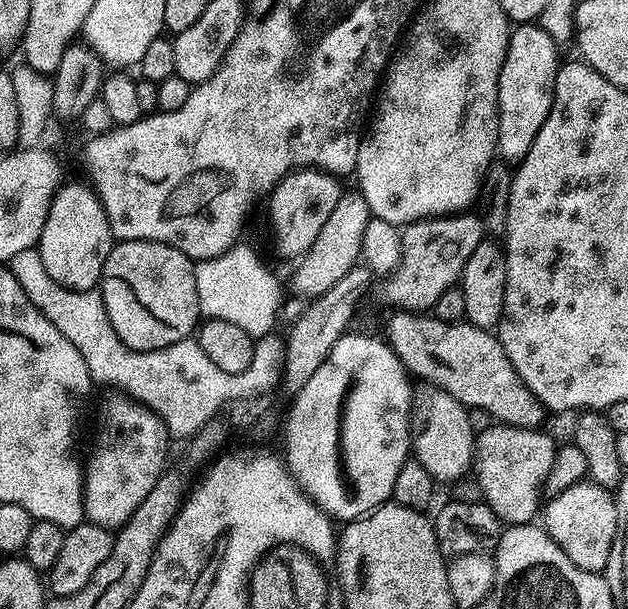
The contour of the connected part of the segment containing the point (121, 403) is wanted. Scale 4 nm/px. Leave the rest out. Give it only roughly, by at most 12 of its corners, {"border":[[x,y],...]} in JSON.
{"border":[[127,393],[99,407],[86,522],[124,527],[168,470],[165,421]]}

